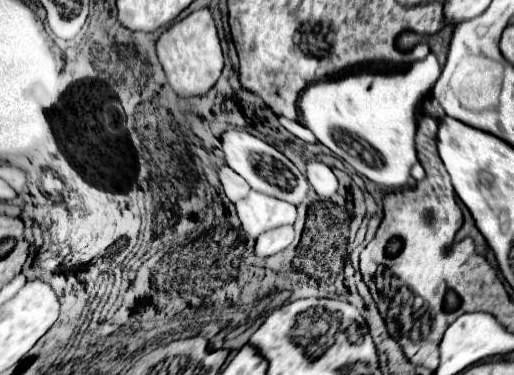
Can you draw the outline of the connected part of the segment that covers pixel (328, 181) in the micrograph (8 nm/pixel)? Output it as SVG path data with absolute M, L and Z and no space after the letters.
M308 162L306 174L308 174L308 182L312 184L312 188L316 190L318 196L330 198L338 190L338 180L336 180L334 172L326 164L322 164L322 162Z

